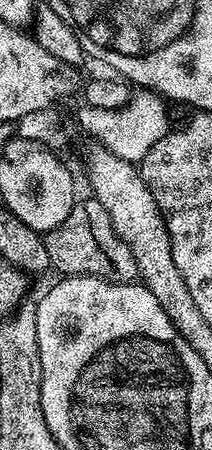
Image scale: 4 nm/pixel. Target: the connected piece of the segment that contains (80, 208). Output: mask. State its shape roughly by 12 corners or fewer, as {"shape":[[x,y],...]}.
{"shape":[[94,198],[46,233],[51,268],[130,284],[133,252]]}

